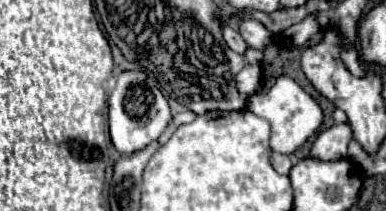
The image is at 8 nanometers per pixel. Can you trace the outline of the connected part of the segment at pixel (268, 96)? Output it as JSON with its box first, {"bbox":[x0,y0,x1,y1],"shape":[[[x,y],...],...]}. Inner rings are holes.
{"bbox":[246,74,322,154],"shape":[[[286,74],[278,76],[270,90],[250,94],[248,100],[246,100],[246,110],[250,110],[252,114],[256,114],[256,116],[270,122],[270,126],[272,126],[270,146],[272,146],[274,152],[280,152],[280,154],[292,154],[296,148],[300,148],[318,130],[318,126],[322,122],[322,110],[316,104],[316,100],[310,98]]]}

